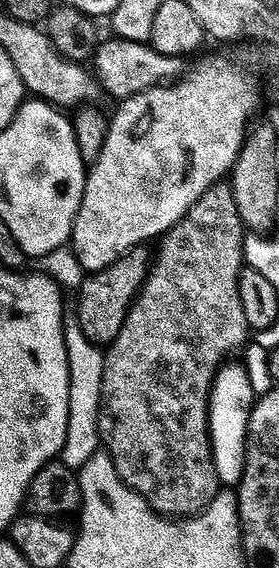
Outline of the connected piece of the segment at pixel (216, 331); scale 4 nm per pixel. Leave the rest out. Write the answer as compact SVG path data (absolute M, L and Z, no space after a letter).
M230 184L213 186L196 204L180 219L177 226L162 235L156 246L156 257L153 259L150 275L146 277L142 291L134 302L134 307L128 312L128 320L116 336L116 340L110 343L105 351L106 366L103 368L102 406L99 408L99 436L105 453L114 461L116 472L121 478L147 502L158 514L165 514L167 518L185 520L196 518L202 514L216 500L220 493L220 483L216 476L216 464L214 453L210 443L210 390L214 387L214 377L222 369L226 358L233 350L241 351L247 345L252 331L245 319L244 304L241 302L241 292L238 290L239 278L244 269L246 257L246 239L248 229L242 222L240 210L237 208L236 196Z

